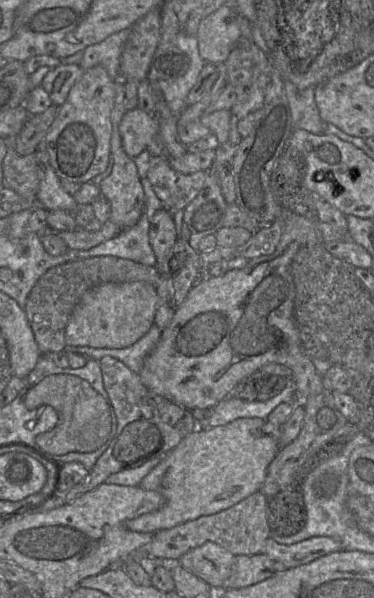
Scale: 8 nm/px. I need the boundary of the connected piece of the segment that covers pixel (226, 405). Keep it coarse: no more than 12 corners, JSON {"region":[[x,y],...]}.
{"region":[[294,382],[275,397],[245,401],[228,396],[198,424],[226,425],[239,418],[261,418],[296,399]]}

